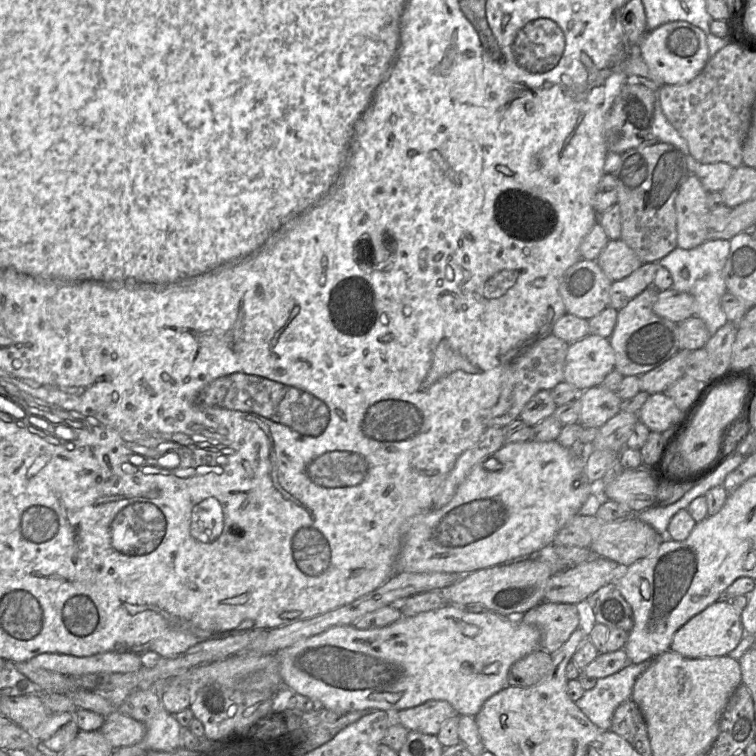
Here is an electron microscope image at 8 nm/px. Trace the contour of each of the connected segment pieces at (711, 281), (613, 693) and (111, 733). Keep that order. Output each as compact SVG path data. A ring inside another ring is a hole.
M725 239L707 240L693 249L676 247L658 263L671 273L672 289L691 294L695 299L695 316L699 317L706 325L710 336L728 322L721 308L721 298L727 292L723 278L723 268L730 251L730 241ZM688 269L689 277L683 278L681 271Z
M653 659L642 663L630 663L620 671L597 679L593 689L584 692L575 703L600 731L608 731L615 709L631 698L637 678L645 672Z
M117 709L105 718L99 731L115 750L140 743L146 734L146 725Z

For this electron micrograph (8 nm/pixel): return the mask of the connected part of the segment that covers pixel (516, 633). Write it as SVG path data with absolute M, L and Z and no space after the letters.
M447 604L413 617L402 617L381 628L359 630L353 625L334 626L276 654L284 687L320 702L332 713L358 710L394 713L429 700L441 700L451 704L457 715L475 717L488 698L508 685L510 667L539 649L540 641L539 629L525 624L520 617L503 616L489 610L472 613L458 605Z

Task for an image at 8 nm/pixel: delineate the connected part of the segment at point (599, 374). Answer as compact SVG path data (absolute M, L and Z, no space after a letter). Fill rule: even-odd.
M588 334L569 344L564 367L564 381L582 392L601 385L614 368L615 353L609 338Z

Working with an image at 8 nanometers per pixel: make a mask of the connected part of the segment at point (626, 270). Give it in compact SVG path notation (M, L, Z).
M609 239L596 261L612 282L627 277L643 264L621 239Z

